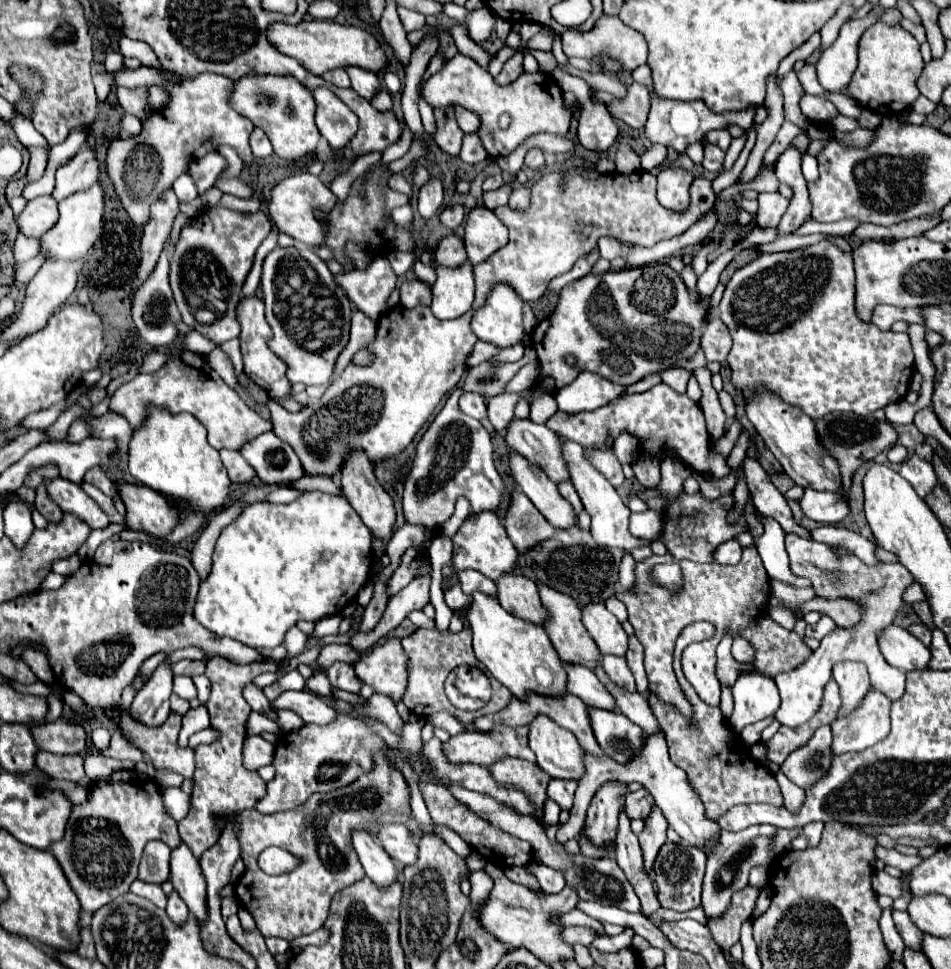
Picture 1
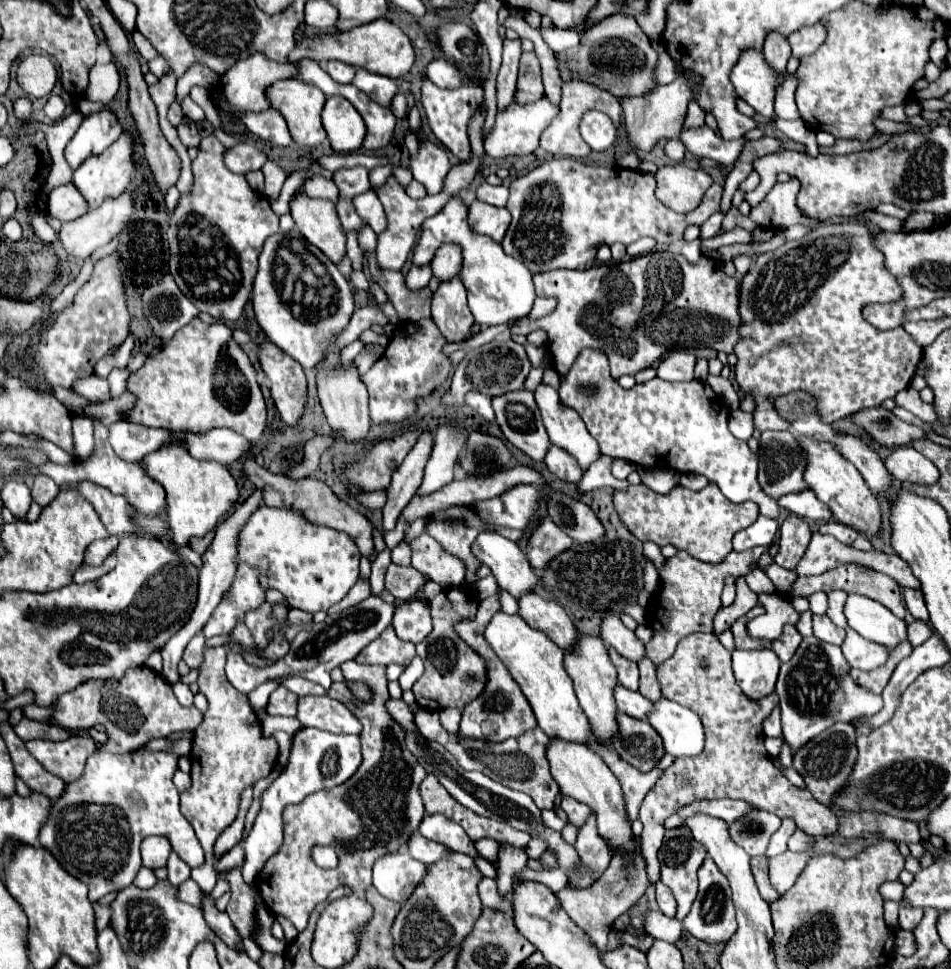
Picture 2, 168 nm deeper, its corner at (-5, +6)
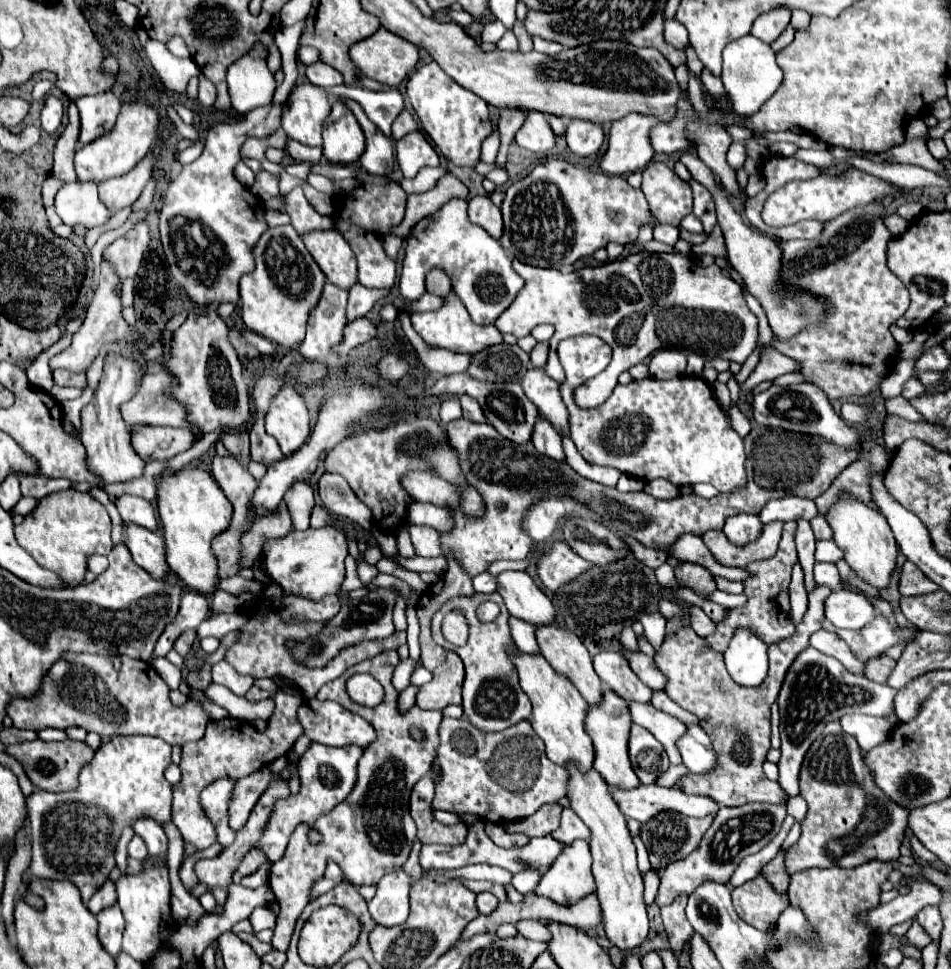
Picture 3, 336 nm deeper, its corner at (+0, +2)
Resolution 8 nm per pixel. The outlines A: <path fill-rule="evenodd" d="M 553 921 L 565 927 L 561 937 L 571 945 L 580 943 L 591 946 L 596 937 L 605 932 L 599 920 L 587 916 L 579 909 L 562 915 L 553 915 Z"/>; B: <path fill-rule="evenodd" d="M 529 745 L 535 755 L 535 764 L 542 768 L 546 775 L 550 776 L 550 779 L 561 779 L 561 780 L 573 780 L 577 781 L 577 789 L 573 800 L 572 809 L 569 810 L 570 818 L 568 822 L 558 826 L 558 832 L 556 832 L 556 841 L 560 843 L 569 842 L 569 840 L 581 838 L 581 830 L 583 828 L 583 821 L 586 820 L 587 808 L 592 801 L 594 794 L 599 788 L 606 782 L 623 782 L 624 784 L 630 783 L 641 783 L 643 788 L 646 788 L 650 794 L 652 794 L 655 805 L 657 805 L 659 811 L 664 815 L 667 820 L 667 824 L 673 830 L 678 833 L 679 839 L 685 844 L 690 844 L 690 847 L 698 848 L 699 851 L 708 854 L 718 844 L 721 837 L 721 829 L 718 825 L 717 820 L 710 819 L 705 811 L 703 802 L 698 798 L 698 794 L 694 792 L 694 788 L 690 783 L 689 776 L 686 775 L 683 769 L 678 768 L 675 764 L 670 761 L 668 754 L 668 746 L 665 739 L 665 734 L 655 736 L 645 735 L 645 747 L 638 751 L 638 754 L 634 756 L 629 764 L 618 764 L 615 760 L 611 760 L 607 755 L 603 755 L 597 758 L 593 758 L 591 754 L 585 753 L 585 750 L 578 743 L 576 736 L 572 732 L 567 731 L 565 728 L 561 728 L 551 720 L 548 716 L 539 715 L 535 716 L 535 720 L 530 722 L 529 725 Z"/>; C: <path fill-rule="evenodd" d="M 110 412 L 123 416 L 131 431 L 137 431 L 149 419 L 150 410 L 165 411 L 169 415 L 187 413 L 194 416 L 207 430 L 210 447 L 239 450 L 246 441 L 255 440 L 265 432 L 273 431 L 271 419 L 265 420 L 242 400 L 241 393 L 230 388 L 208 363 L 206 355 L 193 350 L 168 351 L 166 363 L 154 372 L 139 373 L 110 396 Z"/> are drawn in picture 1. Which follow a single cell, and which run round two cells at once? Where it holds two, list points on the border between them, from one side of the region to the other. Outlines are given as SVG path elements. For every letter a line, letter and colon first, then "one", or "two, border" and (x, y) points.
A: two, border (565, 928), (569, 925), (582, 924), (593, 927), (599, 933)
B: two, border (585, 753), (584, 774), (577, 781)
C: one

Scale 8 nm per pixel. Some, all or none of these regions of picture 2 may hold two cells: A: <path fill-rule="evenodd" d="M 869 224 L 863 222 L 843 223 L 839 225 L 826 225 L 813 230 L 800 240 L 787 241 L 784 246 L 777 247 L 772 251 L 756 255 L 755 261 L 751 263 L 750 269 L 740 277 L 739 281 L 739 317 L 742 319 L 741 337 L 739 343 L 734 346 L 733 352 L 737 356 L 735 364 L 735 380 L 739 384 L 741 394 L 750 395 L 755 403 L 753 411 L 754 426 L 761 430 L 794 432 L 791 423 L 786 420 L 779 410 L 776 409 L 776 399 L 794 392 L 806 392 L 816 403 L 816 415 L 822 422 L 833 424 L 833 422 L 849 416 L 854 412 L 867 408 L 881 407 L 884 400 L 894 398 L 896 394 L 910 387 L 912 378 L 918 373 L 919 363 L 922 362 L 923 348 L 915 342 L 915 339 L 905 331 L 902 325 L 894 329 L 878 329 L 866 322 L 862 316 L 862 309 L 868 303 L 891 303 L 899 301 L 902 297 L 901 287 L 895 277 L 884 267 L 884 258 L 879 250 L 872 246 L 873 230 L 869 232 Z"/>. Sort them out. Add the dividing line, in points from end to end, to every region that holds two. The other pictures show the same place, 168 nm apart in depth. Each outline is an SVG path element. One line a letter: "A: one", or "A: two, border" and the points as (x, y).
A: one

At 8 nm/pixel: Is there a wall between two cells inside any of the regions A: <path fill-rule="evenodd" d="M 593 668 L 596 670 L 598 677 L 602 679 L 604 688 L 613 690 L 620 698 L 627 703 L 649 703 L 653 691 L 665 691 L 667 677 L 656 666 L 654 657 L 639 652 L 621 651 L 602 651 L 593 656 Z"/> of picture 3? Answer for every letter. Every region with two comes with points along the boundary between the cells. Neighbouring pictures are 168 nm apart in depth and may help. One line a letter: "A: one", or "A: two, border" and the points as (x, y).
A: two, border (621, 651), (631, 670), (652, 691)

